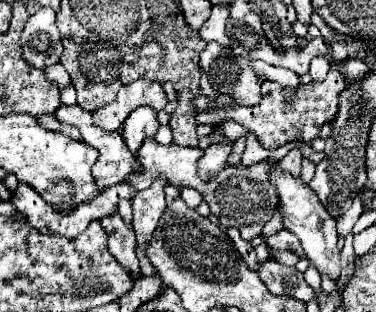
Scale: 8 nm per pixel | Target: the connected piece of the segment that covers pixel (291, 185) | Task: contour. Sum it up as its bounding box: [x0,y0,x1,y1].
[271,161,342,279]

